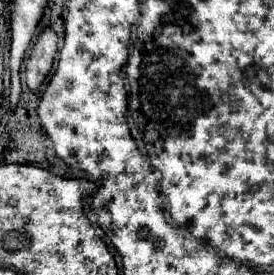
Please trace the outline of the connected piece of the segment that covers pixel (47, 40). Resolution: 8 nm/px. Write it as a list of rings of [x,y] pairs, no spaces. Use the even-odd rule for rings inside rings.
[[[47,28],[39,34],[37,42],[33,44],[33,50],[25,66],[25,82],[31,90],[35,90],[45,80],[45,76],[53,66],[55,54],[57,54],[57,34],[51,28]]]

